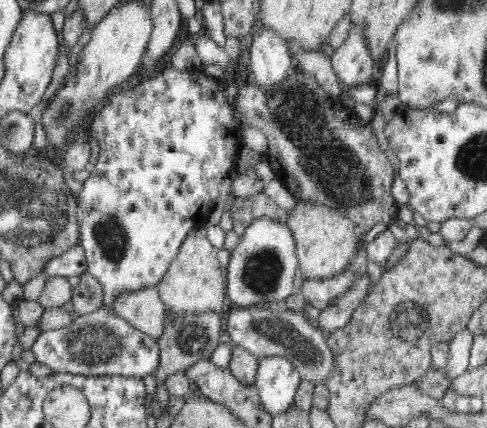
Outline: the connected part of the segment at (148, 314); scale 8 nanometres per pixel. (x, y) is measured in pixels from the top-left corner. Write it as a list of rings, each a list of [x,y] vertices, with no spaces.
[[[157,287],[121,291],[113,298],[112,306],[118,317],[143,330],[154,341],[162,337],[167,309]]]

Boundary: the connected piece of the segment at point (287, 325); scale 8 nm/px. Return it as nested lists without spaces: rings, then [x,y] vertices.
[[[253,305],[249,308],[238,309],[231,306],[228,314],[228,332],[230,333],[230,344],[242,346],[248,350],[254,357],[260,360],[262,357],[284,357],[298,370],[301,379],[308,380],[312,385],[320,385],[331,378],[334,370],[335,356],[328,347],[327,337],[316,325],[309,320],[303,312],[288,311],[276,312],[268,306]]]

